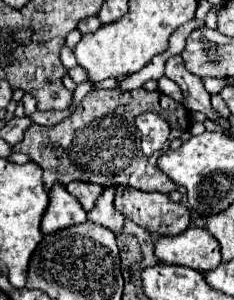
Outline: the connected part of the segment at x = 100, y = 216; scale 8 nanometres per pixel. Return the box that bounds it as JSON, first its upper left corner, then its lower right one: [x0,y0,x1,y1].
[88,188,126,234]

